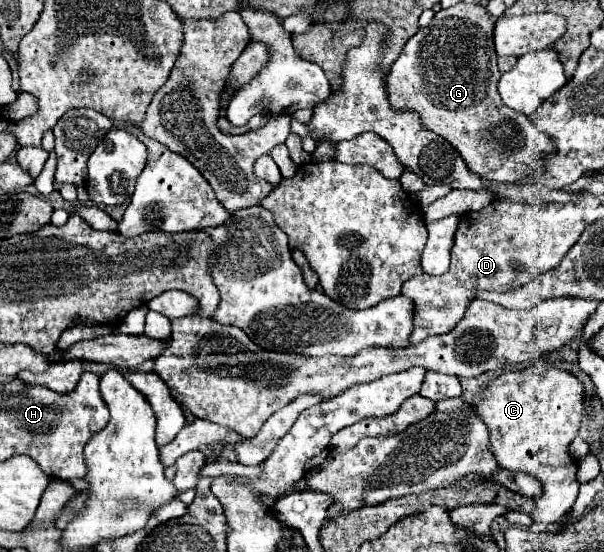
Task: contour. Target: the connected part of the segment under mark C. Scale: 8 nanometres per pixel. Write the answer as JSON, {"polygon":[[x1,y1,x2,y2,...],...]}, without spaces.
{"polygon":[[527,367,521,371,501,373,497,379,489,381,481,391,481,401,473,405,479,419,489,429,489,451,495,455,497,465,509,471,523,471,533,475,543,483,543,497,537,503,537,511,533,513,535,521,555,523,559,521,575,503,579,481,577,481,577,461,569,455,569,445,577,437,581,427,581,411,583,411,583,385,575,375,555,369,555,367]]}

